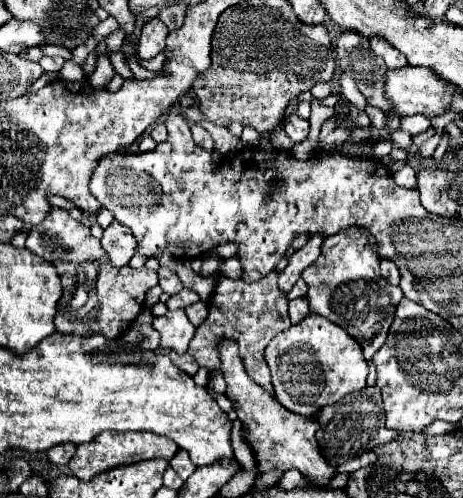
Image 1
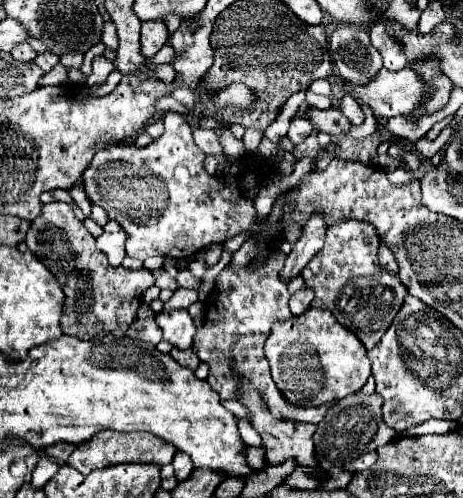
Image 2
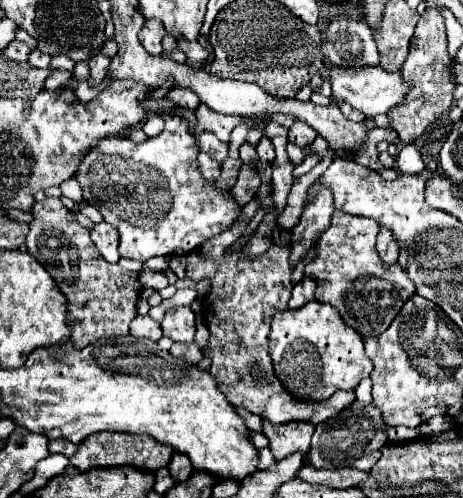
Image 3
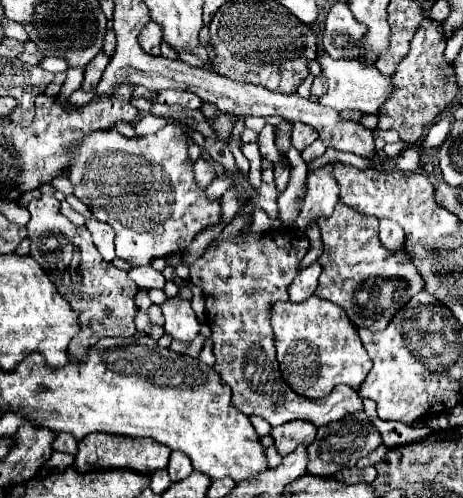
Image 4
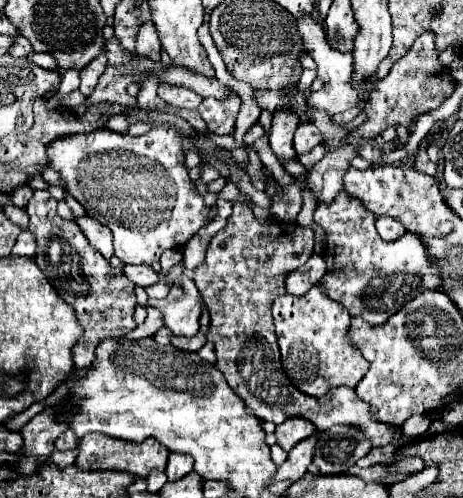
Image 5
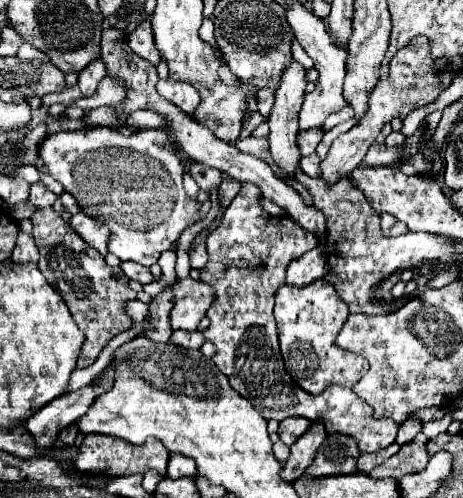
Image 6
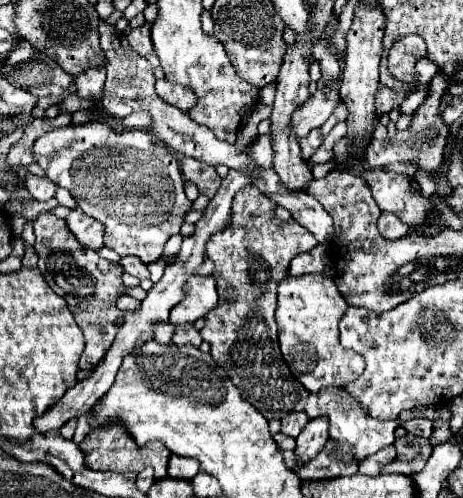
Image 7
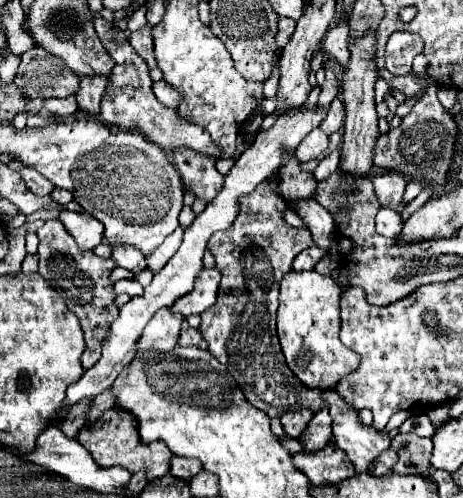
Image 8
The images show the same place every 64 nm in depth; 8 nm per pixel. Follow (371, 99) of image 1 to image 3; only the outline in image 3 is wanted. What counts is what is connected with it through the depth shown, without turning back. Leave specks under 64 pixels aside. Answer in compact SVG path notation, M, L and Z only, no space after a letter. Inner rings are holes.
M336 16L324 34L324 54L338 68L378 66L380 56L372 30L364 22Z

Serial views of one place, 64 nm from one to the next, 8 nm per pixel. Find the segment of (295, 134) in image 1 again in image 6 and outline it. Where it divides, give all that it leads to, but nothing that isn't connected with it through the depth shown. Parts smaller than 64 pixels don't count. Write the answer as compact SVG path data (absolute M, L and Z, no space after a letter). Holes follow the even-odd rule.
M308 128L304 132L298 132L298 148L300 148L300 154L302 156L308 156L316 150L316 146L320 144L324 136L324 130L322 128Z

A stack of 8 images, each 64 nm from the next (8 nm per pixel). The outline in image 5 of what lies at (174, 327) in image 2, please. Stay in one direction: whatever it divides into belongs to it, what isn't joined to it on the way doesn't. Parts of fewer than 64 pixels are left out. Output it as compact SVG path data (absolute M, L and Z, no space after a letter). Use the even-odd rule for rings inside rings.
M180 276L164 299L148 299L148 306L158 308L164 316L164 324L172 330L174 336L194 336L198 332L198 318L202 312L200 292L196 284Z

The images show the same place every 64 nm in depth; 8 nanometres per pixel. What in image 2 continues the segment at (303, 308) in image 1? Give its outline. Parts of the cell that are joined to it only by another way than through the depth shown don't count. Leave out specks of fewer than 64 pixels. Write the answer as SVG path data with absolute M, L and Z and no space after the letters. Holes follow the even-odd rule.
M304 288L300 292L296 292L292 298L290 298L290 312L292 316L300 316L306 312L306 308L310 306L312 302L312 290L310 288Z

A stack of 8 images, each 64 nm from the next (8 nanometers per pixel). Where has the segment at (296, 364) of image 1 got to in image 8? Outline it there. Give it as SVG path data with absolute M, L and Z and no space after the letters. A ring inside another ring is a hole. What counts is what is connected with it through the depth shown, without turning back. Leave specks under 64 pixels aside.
M288 272L280 282L278 338L286 356L286 364L308 388L330 390L360 366L360 356L346 348L338 338L340 296L342 288L330 276L322 276L318 272ZM300 350L306 354L306 366L296 366Z

